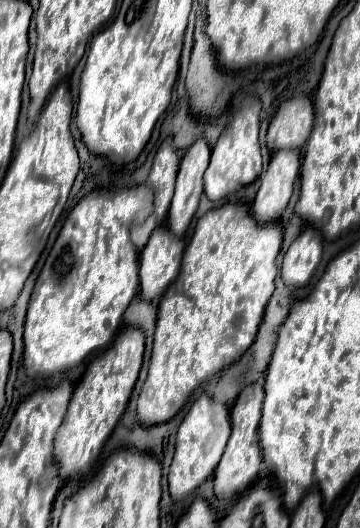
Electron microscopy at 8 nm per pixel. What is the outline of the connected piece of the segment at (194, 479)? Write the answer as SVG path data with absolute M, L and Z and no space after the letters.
M201 394L189 408L187 416L183 418L177 440L175 440L175 456L169 468L169 494L173 500L183 500L187 494L191 494L197 486L205 482L207 476L213 474L215 466L221 460L221 454L225 450L225 444L231 434L231 422L229 422L229 406L221 406L221 402L215 402L207 394Z

